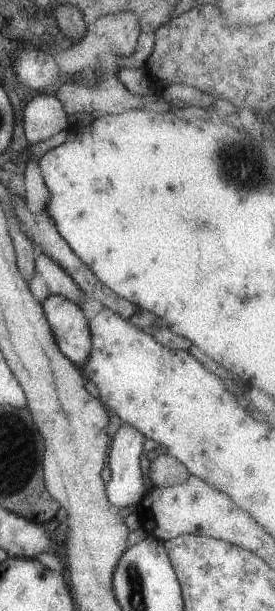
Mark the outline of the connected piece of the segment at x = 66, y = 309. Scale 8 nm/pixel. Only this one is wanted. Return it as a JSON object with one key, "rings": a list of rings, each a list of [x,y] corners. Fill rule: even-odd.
{"rings":[[[59,295],[48,296],[40,305],[60,353],[74,365],[83,365],[92,348],[81,308]]]}

